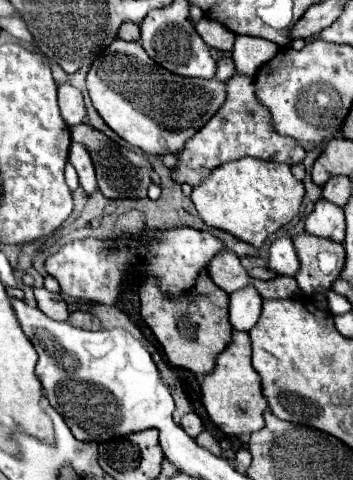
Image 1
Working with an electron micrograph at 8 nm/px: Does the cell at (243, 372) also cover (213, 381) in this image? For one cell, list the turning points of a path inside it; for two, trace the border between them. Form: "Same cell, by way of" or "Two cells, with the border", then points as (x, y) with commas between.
Same cell, by way of (227, 380)

